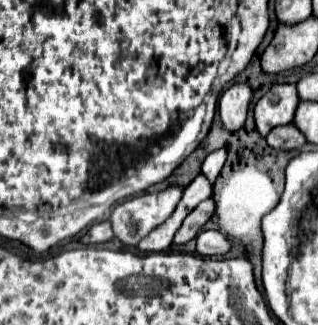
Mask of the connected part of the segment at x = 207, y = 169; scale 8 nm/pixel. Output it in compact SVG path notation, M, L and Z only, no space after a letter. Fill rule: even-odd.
M216 149L212 151L206 159L204 159L204 165L202 165L202 173L214 183L216 177L220 175L224 163L226 163L226 157L228 157L228 151L226 149Z

